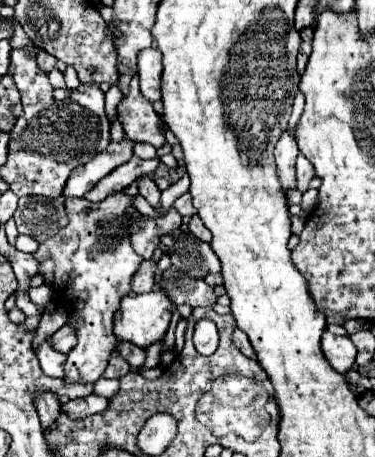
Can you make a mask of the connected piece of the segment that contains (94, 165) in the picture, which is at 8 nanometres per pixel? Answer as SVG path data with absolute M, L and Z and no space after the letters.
M128 139L120 143L110 141L110 145L102 153L98 153L94 159L76 167L70 173L62 195L84 197L100 179L104 179L108 173L112 173L116 167L124 165L132 157L132 147L134 147L134 141L128 141Z

